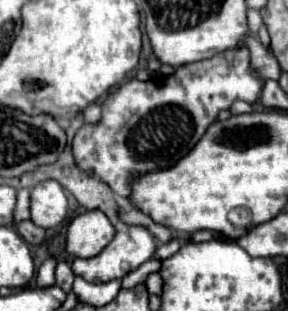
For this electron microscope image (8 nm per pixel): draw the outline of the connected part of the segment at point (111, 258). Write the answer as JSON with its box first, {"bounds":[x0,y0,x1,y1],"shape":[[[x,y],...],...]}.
{"bounds":[71,226,155,282],"shape":[[[129,226],[127,230],[121,230],[115,234],[115,238],[107,244],[107,248],[103,248],[101,254],[93,256],[93,258],[75,258],[71,264],[71,270],[85,278],[87,282],[109,282],[109,280],[121,280],[125,274],[133,272],[135,268],[139,268],[143,262],[147,262],[149,258],[153,258],[155,252],[155,242],[151,238],[151,234],[145,228],[139,226]]]}

